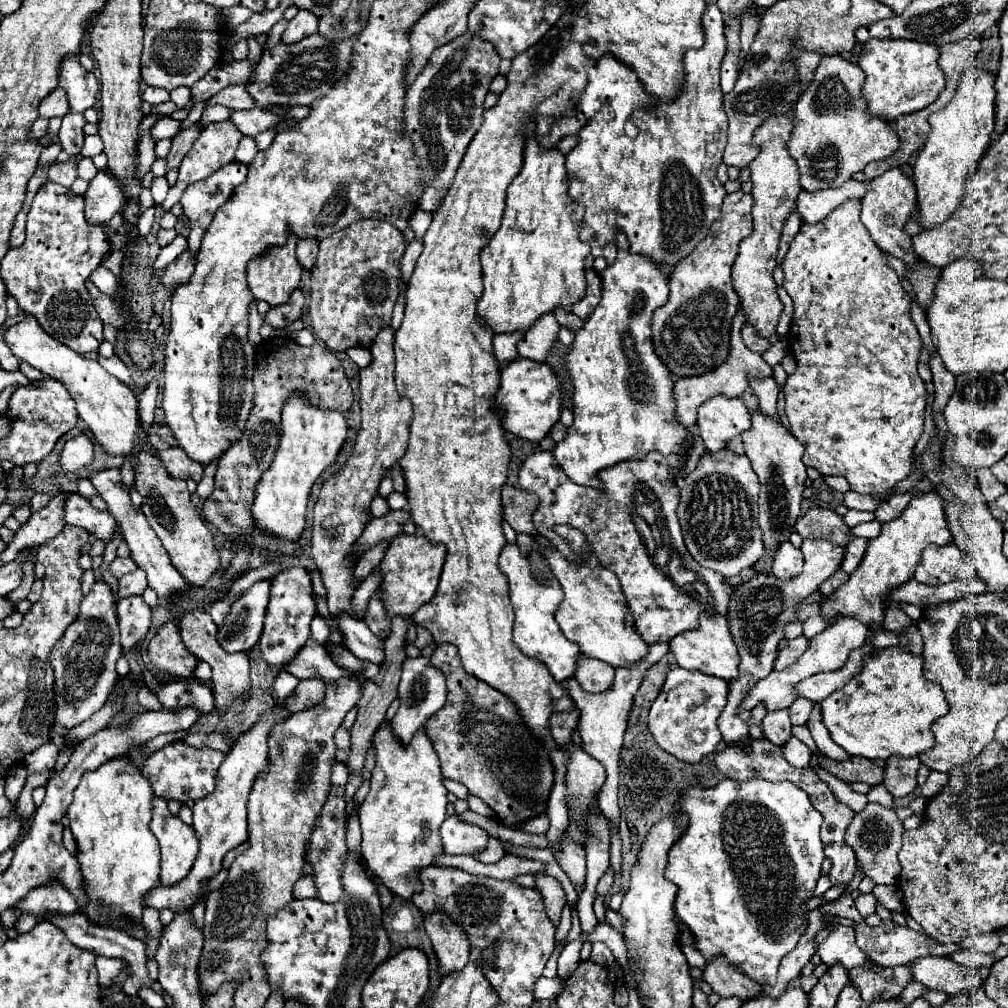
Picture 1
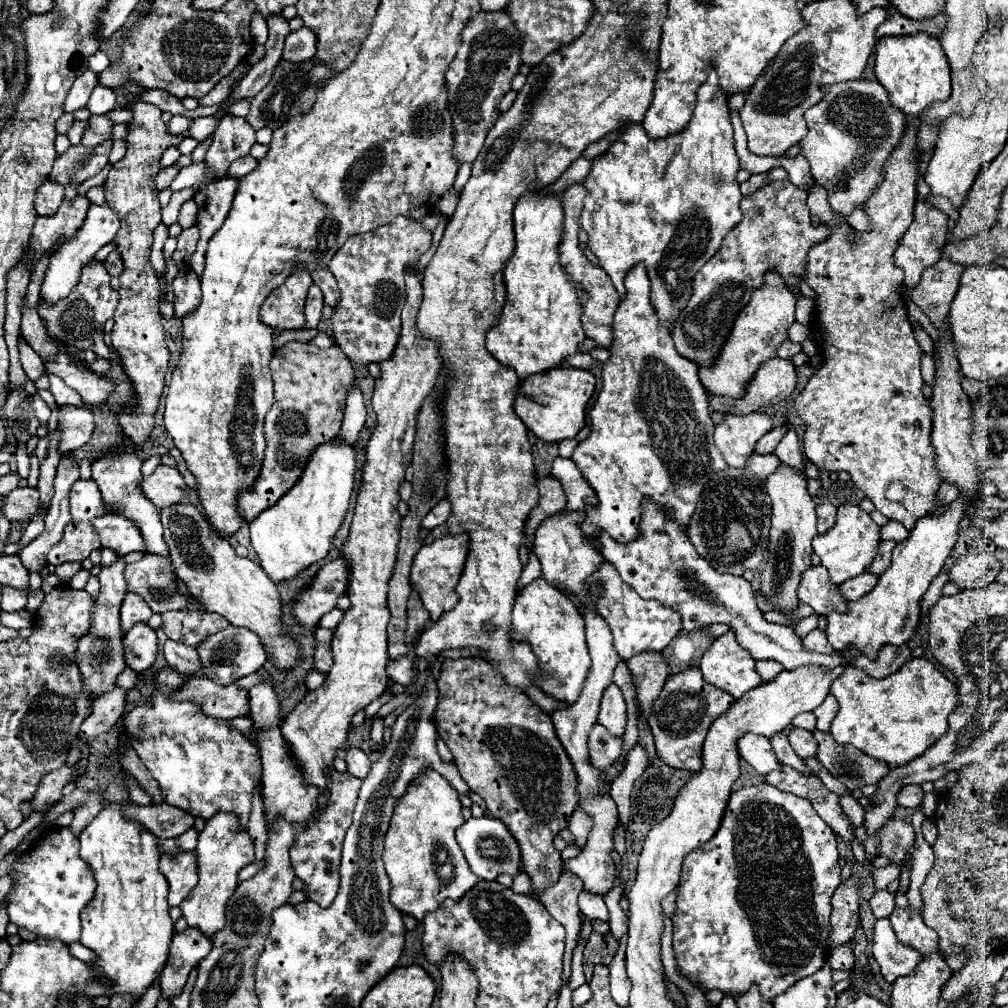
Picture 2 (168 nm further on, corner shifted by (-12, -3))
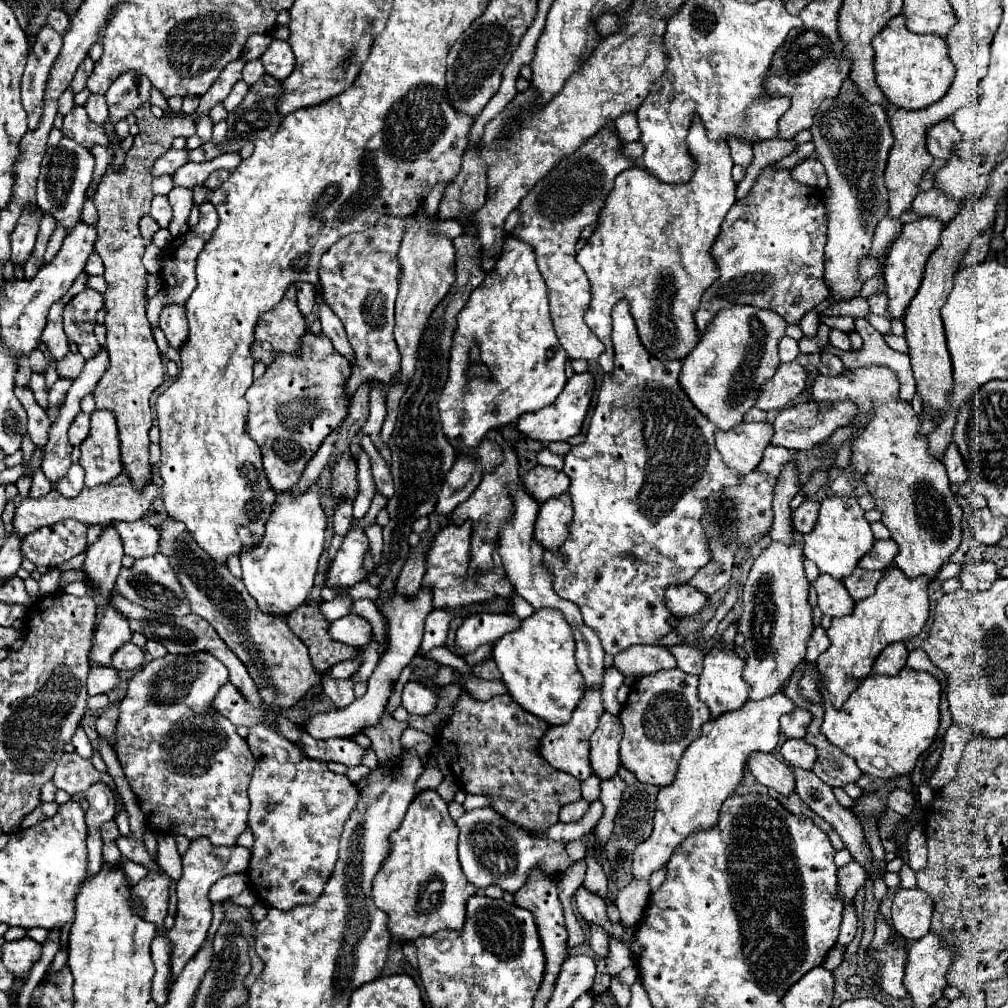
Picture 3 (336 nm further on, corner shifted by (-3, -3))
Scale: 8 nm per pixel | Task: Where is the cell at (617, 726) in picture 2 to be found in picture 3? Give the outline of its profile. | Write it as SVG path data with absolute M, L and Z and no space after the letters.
M601 713L599 725L591 735L591 765L593 773L601 779L609 779L619 769L619 737L623 725L611 713Z

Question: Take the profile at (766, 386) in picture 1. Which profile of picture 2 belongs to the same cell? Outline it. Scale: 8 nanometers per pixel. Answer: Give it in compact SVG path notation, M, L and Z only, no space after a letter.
M786 423L786 427L788 427L788 431L786 431L786 435L782 437L782 441L778 443L778 447L776 447L774 453L780 457L780 461L782 461L784 465L794 467L796 471L804 473L804 469L806 469L806 459L804 459L804 455L802 455L800 441L798 441L798 437L796 437L794 427L792 427L790 423Z

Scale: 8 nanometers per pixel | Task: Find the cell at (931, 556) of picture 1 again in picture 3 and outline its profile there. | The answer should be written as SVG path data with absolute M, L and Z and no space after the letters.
M971 561L961 565L959 581L967 591L985 591L997 579L997 565L991 561Z

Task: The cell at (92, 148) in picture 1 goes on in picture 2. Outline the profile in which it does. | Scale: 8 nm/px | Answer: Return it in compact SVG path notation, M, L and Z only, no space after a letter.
M106 141L94 149L88 149L84 145L70 145L66 153L56 157L50 179L58 185L80 185L100 173L100 169L108 163L110 149L112 141Z

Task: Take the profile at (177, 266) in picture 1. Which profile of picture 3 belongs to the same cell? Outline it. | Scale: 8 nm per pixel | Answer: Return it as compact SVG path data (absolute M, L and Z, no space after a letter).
M175 303L167 305L161 311L159 327L163 329L169 345L179 349L187 341L187 333L189 333L189 323L187 323L187 315L185 315L185 307L183 305L175 305Z

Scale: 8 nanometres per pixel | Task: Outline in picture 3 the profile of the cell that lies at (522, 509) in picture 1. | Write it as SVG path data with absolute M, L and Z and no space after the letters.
M537 465L523 477L523 487L537 503L545 503L551 497L559 497L567 493L569 477L563 471Z

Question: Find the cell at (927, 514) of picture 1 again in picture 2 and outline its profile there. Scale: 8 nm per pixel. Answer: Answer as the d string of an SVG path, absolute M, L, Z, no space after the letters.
M958 497L948 507L932 517L922 517L906 541L898 543L892 553L892 565L878 577L878 585L872 593L850 601L848 613L832 611L828 615L826 635L836 651L848 651L850 647L868 659L876 659L882 645L904 645L920 625L922 609L920 601L932 583L932 579L942 571L944 561L958 539L958 523L962 519L966 499Z

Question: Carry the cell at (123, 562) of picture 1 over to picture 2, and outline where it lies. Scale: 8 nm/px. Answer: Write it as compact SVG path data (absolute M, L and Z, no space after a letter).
M146 553L142 561L126 565L124 577L128 591L138 593L152 613L184 611L188 607L188 595L176 587L176 573L170 557Z

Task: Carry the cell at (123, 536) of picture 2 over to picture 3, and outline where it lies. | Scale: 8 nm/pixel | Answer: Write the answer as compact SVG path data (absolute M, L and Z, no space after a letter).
M143 519L131 521L131 523L113 521L113 527L115 527L115 531L119 533L119 537L123 541L125 555L141 559L141 557L149 557L149 555L157 553L159 533L147 521L143 521Z

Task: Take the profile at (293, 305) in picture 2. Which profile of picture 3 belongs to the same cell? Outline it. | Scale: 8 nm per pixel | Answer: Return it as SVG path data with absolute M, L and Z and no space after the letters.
M293 285L291 289L287 289L283 301L279 301L275 309L259 317L259 325L255 327L255 341L251 347L253 359L269 365L271 359L281 351L295 353L299 349L299 337L305 331L307 325L297 309L295 285Z

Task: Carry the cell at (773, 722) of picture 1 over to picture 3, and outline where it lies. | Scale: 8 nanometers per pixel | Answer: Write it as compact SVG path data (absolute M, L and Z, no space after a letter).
M787 739L781 747L781 755L789 765L803 767L809 771L817 759L817 749L805 739Z

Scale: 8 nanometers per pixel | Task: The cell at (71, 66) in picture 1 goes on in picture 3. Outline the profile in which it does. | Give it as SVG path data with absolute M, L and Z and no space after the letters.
M89 95L87 103L85 103L85 109L87 109L89 119L95 121L95 123L103 123L109 117L107 103L105 103L103 95Z

